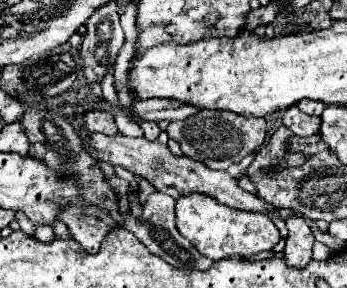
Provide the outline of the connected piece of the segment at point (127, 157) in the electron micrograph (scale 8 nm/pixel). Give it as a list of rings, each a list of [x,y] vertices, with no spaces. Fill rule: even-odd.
[[[84,134],[82,136],[86,152],[90,152],[96,160],[106,160],[112,166],[122,166],[128,172],[146,178],[156,190],[172,196],[172,198],[180,198],[186,196],[190,192],[204,192],[212,198],[216,198],[220,204],[232,206],[232,208],[240,208],[240,210],[252,210],[252,212],[262,212],[266,214],[268,210],[272,210],[270,204],[266,204],[264,200],[260,200],[256,194],[244,192],[238,182],[226,172],[226,170],[212,170],[206,168],[204,164],[188,158],[188,156],[174,156],[170,152],[168,146],[160,144],[160,142],[150,142],[146,138],[128,138],[122,134],[114,134],[114,136],[106,136],[106,134]],[[86,138],[92,138],[90,144],[86,142]]]

